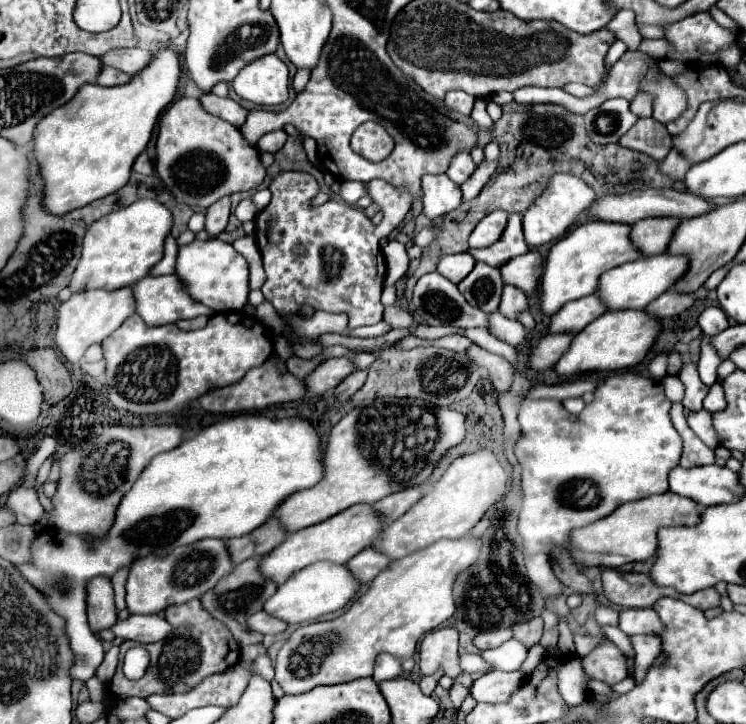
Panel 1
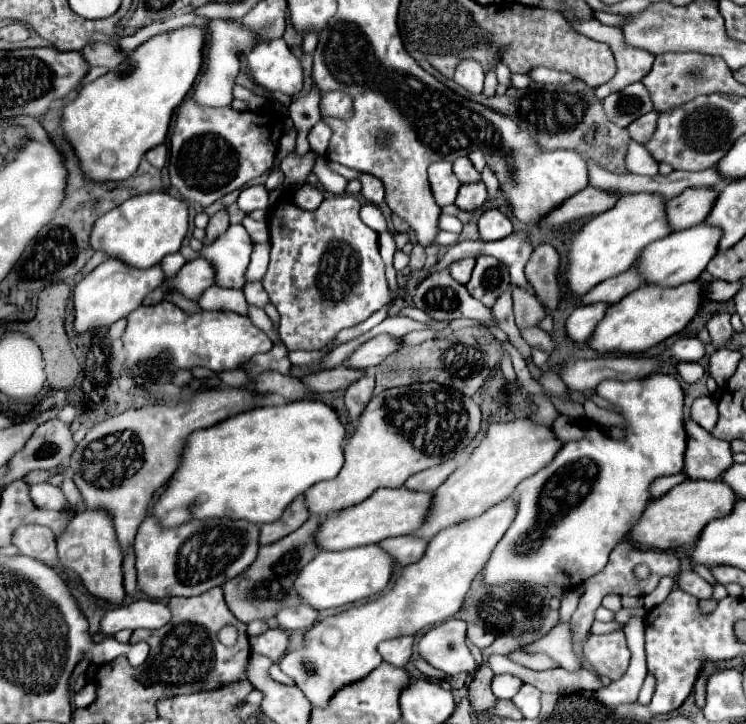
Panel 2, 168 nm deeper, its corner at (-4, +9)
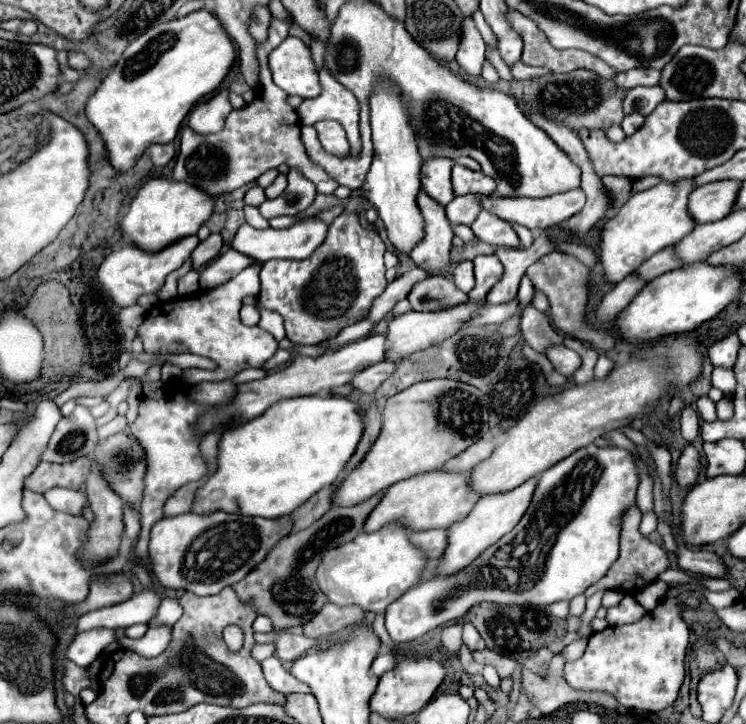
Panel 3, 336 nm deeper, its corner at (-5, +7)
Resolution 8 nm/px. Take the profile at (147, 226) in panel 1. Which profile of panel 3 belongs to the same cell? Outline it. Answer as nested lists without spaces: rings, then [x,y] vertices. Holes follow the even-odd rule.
[[[156,177],[156,179],[150,179],[132,199],[130,209],[120,221],[120,231],[128,243],[140,247],[142,251],[156,253],[176,243],[178,239],[196,235],[196,231],[212,215],[212,211],[214,211],[214,199],[208,197],[204,191],[188,183]]]

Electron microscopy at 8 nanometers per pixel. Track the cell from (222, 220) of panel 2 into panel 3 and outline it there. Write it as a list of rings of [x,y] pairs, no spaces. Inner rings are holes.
[[[210,233],[208,239],[200,241],[200,245],[192,251],[192,259],[194,259],[194,269],[204,267],[206,263],[210,263],[214,257],[220,255],[224,247],[224,239],[220,233]]]

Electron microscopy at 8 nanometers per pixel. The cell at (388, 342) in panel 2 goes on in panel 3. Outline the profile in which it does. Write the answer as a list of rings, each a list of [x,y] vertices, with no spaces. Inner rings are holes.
[[[468,301],[466,305],[462,307],[454,307],[454,309],[448,309],[448,311],[438,311],[438,313],[414,313],[414,311],[408,311],[400,317],[394,317],[388,325],[388,333],[386,333],[386,339],[388,339],[388,361],[400,361],[416,351],[422,351],[422,349],[428,349],[430,345],[436,345],[436,343],[442,343],[444,339],[448,339],[450,335],[454,335],[460,325],[464,321],[470,319],[470,315],[480,307],[482,303],[474,303],[474,301]]]

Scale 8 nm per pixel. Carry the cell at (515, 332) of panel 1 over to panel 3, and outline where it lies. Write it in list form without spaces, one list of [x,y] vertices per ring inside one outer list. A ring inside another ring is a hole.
[[[564,345],[548,347],[546,349],[546,357],[554,365],[554,369],[558,373],[562,373],[564,377],[572,377],[572,373],[580,367],[580,357],[572,349],[568,349]]]

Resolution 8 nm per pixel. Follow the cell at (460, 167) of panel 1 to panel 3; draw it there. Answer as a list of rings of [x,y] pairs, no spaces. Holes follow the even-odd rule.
[[[454,165],[452,167],[452,185],[456,195],[466,195],[466,193],[482,193],[490,195],[496,189],[496,181],[482,171],[470,171],[468,167]]]

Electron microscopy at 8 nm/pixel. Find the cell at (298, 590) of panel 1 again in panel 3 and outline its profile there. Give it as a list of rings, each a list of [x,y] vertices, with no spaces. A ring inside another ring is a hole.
[[[390,525],[378,533],[360,533],[356,539],[328,551],[316,569],[316,581],[330,603],[338,607],[358,605],[382,617],[390,603],[418,583],[424,565],[426,555],[408,541],[408,531],[400,525]]]

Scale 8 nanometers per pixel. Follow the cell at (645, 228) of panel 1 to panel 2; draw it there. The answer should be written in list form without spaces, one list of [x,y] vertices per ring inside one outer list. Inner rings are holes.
[[[695,187],[683,191],[679,197],[673,197],[667,201],[667,221],[671,225],[671,231],[689,229],[693,225],[699,225],[707,219],[711,213],[711,207],[717,199],[715,189],[707,187]]]

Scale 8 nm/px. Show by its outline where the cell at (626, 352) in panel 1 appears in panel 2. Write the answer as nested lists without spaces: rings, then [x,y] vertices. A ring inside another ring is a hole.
[[[697,279],[677,287],[661,287],[655,283],[641,285],[635,293],[623,297],[623,301],[607,309],[607,317],[597,325],[591,341],[587,341],[599,353],[643,353],[667,337],[681,333],[687,323],[697,315],[701,301],[705,299],[707,281]]]

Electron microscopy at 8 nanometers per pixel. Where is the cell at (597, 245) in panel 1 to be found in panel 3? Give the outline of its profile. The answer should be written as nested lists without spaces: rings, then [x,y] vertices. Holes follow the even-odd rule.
[[[680,179],[676,183],[658,183],[652,189],[634,193],[620,211],[606,221],[600,231],[600,245],[598,245],[598,261],[602,263],[604,277],[610,283],[618,283],[628,277],[636,267],[640,267],[646,259],[654,253],[662,251],[664,247],[674,245],[684,235],[694,229],[694,221],[688,215],[688,195],[694,189],[692,179]]]

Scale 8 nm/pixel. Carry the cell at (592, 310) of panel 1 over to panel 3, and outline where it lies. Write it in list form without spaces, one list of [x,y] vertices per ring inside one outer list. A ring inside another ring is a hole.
[[[666,247],[662,249],[660,253],[652,255],[652,259],[644,261],[644,265],[640,269],[636,269],[634,273],[644,279],[644,281],[652,281],[654,277],[666,273],[666,271],[672,271],[672,269],[678,269],[680,267],[680,261],[674,257],[674,251],[672,247]]]

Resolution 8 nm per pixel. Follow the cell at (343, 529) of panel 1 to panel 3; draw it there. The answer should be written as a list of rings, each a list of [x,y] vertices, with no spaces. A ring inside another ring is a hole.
[[[430,471],[388,487],[380,503],[368,515],[362,531],[380,531],[388,523],[404,523],[408,531],[426,531],[426,529],[448,529],[452,523],[464,519],[470,509],[476,505],[478,495],[466,485],[466,473],[446,473]]]

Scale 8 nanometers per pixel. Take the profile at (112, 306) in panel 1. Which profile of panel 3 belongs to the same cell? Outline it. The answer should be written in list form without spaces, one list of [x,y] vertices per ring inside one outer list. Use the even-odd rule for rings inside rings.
[[[190,235],[190,237],[184,237],[184,239],[176,241],[176,243],[172,243],[172,247],[166,247],[160,253],[146,253],[146,251],[134,247],[132,243],[124,243],[120,249],[116,249],[110,255],[104,257],[104,261],[100,263],[100,267],[96,271],[96,281],[102,287],[102,291],[118,307],[136,305],[136,301],[138,301],[140,295],[156,293],[164,285],[166,275],[172,273],[172,271],[176,271],[190,257],[190,253],[198,245],[198,241],[200,239],[196,235]]]

